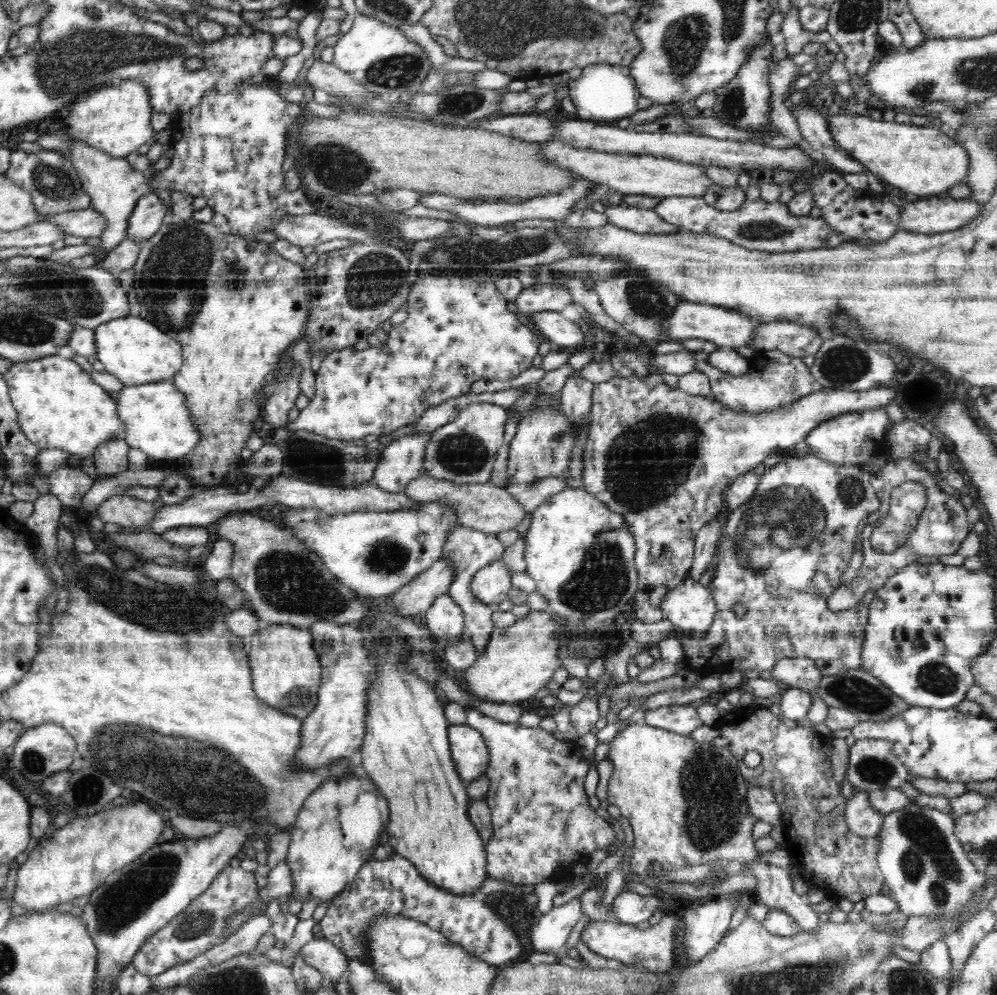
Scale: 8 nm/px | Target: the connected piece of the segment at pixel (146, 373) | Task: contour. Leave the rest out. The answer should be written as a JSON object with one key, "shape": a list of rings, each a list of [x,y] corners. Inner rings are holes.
{"shape":[[[128,314],[100,324],[94,329],[94,337],[97,360],[102,362],[106,372],[114,374],[125,386],[172,379],[183,363],[181,344],[139,316]]]}

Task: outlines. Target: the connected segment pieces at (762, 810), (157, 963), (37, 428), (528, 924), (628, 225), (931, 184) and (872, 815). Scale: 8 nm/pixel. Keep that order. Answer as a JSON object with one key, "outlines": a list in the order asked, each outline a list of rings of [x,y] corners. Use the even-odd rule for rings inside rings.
{"outlines":[[[[748,785],[747,803],[751,816],[757,821],[766,822],[772,828],[782,824],[781,805],[768,788]]],[[[228,865],[216,875],[212,884],[200,896],[197,896],[187,908],[176,916],[172,923],[167,924],[134,956],[132,964],[141,975],[158,976],[168,970],[191,962],[196,956],[204,954],[228,940],[226,923],[230,918],[246,908],[251,908],[255,914],[264,915],[268,905],[262,905],[258,899],[259,893],[254,871],[244,870],[242,867]]],[[[56,354],[44,356],[38,360],[15,360],[3,375],[9,386],[8,392],[12,404],[17,412],[20,431],[38,449],[58,448],[70,455],[78,455],[84,459],[93,456],[101,444],[114,441],[120,436],[124,438],[125,425],[118,417],[116,401],[104,391],[104,388],[94,383],[90,374],[72,359],[64,359]]],[[[515,892],[513,894],[500,894],[494,893],[485,897],[485,902],[492,906],[499,916],[506,920],[509,926],[512,925],[516,936],[522,946],[522,952],[518,955],[518,958],[514,958],[512,963],[518,963],[518,961],[527,960],[530,958],[530,954],[534,954],[536,951],[532,945],[532,930],[535,924],[542,916],[534,910],[526,908],[524,905],[523,894]]],[[[621,202],[619,205],[606,203],[600,207],[612,225],[638,235],[664,235],[668,232],[676,235],[681,232],[674,224],[669,224],[660,218],[653,208],[634,207]]],[[[850,114],[832,115],[827,120],[828,131],[836,145],[846,149],[872,174],[894,185],[900,194],[909,192],[918,197],[937,195],[962,184],[968,177],[970,163],[966,149],[940,131],[937,122],[917,126]]],[[[855,788],[855,795],[846,802],[844,814],[845,824],[849,826],[850,832],[856,836],[868,838],[877,836],[882,828],[882,812],[876,812],[869,803],[868,792]]]]}

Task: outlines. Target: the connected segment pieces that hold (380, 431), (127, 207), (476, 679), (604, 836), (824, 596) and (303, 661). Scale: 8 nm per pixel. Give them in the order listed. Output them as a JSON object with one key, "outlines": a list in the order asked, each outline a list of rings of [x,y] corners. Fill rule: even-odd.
{"outlines":[[[[426,259],[420,260],[417,270],[419,272],[419,277],[410,289],[406,304],[406,310],[408,312],[406,320],[399,325],[392,325],[391,330],[388,332],[389,337],[381,347],[379,345],[376,347],[369,347],[365,350],[356,350],[354,347],[346,347],[328,353],[321,362],[321,367],[315,376],[315,395],[313,399],[309,402],[307,407],[300,411],[294,422],[285,425],[288,431],[295,432],[304,430],[330,439],[353,443],[359,443],[361,439],[370,435],[376,435],[380,438],[383,435],[390,435],[392,432],[406,425],[415,423],[420,419],[420,416],[424,414],[427,408],[438,406],[442,404],[442,402],[450,400],[450,398],[468,394],[471,384],[474,384],[476,381],[508,380],[509,378],[518,376],[521,372],[531,367],[532,359],[538,355],[538,346],[541,342],[541,338],[538,338],[536,332],[530,330],[530,327],[520,323],[518,317],[508,309],[506,305],[508,300],[505,300],[504,295],[498,292],[494,281],[478,282],[472,279],[472,277],[462,277],[458,275],[442,276],[440,273],[436,273],[434,263],[430,263],[430,261],[426,261]]],[[[67,138],[69,144],[68,154],[75,172],[82,181],[84,191],[92,199],[92,208],[102,216],[106,217],[107,230],[100,236],[102,242],[100,248],[105,254],[109,250],[116,248],[124,239],[126,239],[126,230],[128,230],[128,217],[140,196],[151,192],[146,180],[146,173],[132,168],[126,157],[114,157],[108,155],[106,151],[94,149],[92,145],[78,141],[78,139]]],[[[548,609],[531,610],[524,617],[518,617],[510,626],[494,626],[490,642],[486,644],[482,656],[477,656],[476,662],[468,670],[464,670],[458,678],[459,683],[466,693],[484,702],[518,704],[545,693],[546,684],[552,680],[554,672],[562,666],[562,659],[558,655],[562,640],[566,640],[571,656],[586,664],[594,658],[606,656],[602,655],[602,648],[604,648],[602,626],[600,630],[598,624],[596,628],[590,626],[580,636],[578,630],[572,629],[576,628],[572,623]],[[561,624],[562,628],[565,628],[564,631],[558,631],[558,626]]],[[[466,709],[466,722],[468,726],[480,731],[480,734],[486,740],[486,744],[489,750],[489,763],[485,772],[486,776],[490,779],[490,788],[488,794],[485,796],[486,804],[492,811],[491,821],[493,822],[493,835],[489,842],[485,845],[486,851],[486,870],[490,878],[498,881],[504,881],[510,884],[538,884],[544,881],[548,881],[556,873],[560,873],[564,868],[573,866],[575,862],[586,862],[592,852],[596,850],[606,849],[615,840],[618,840],[619,831],[613,827],[609,821],[601,818],[596,809],[590,806],[588,801],[588,795],[584,791],[584,779],[590,764],[588,760],[582,755],[580,747],[576,743],[571,743],[568,740],[556,739],[551,732],[547,732],[540,726],[536,728],[530,728],[520,725],[518,722],[502,722],[495,718],[486,716],[484,713],[478,712],[473,709]]],[[[811,452],[804,458],[789,458],[776,464],[774,467],[765,469],[764,473],[758,478],[760,479],[760,484],[758,484],[756,493],[744,505],[741,505],[730,514],[723,529],[715,561],[717,564],[716,573],[708,584],[716,603],[716,616],[714,616],[710,630],[708,630],[708,634],[704,638],[688,638],[687,636],[683,638],[682,649],[684,649],[685,656],[685,666],[683,668],[694,671],[700,677],[708,678],[720,676],[723,672],[732,669],[737,669],[743,673],[748,669],[756,669],[761,673],[772,670],[777,661],[783,658],[796,658],[798,656],[805,656],[815,660],[818,670],[821,670],[824,676],[840,674],[848,669],[861,668],[861,648],[869,619],[869,605],[860,601],[848,611],[834,612],[828,608],[828,598],[834,594],[838,587],[842,586],[840,580],[842,580],[842,575],[846,568],[849,567],[848,564],[855,548],[854,540],[861,532],[863,522],[872,512],[880,509],[880,500],[870,483],[870,479],[873,476],[873,474],[857,465],[828,463],[827,461],[822,461],[822,459]],[[736,603],[747,608],[745,616],[739,619],[736,618],[736,615],[731,610],[732,605]]],[[[272,623],[247,641],[252,687],[256,696],[271,708],[303,721],[317,706],[322,674],[318,653],[312,647],[310,630],[297,629],[291,624]]]]}

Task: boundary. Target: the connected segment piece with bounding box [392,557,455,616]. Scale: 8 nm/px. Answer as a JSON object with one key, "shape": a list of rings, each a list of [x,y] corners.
{"shape":[[[440,558],[428,570],[416,576],[394,593],[392,602],[398,615],[416,616],[425,613],[440,594],[448,593],[455,568],[446,558]]]}

